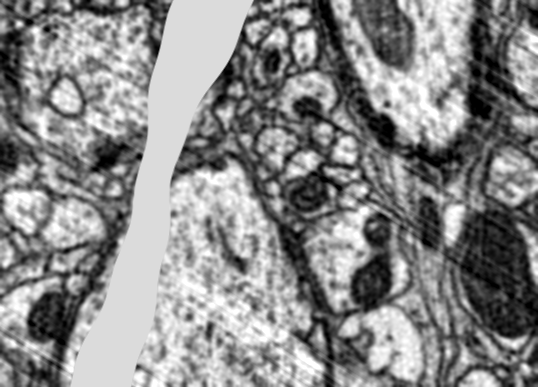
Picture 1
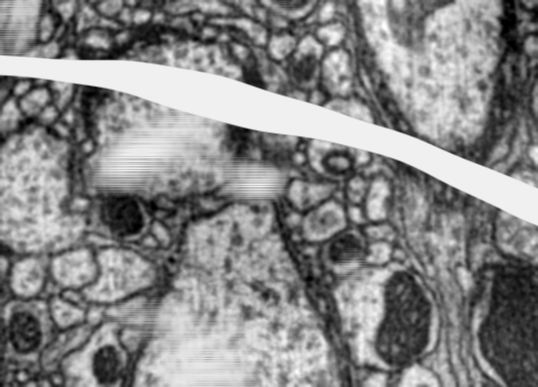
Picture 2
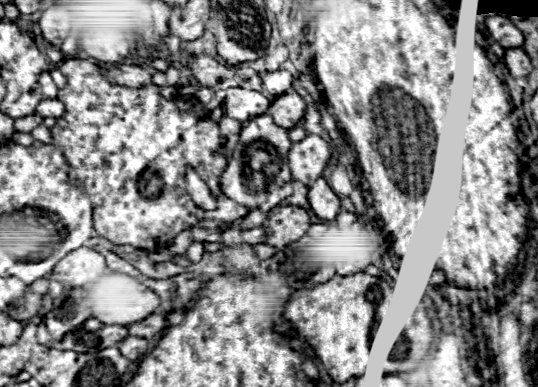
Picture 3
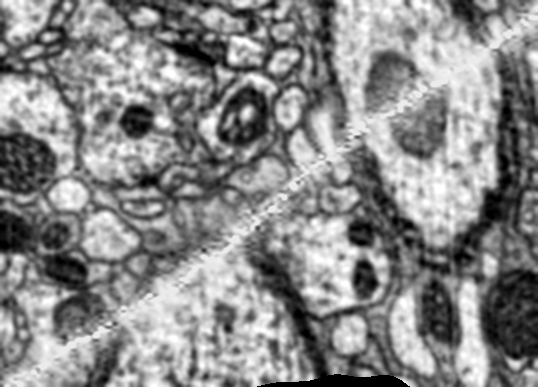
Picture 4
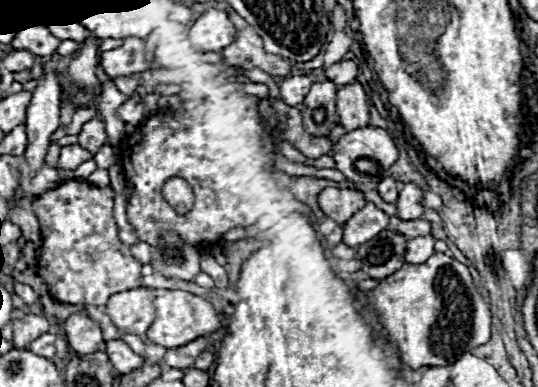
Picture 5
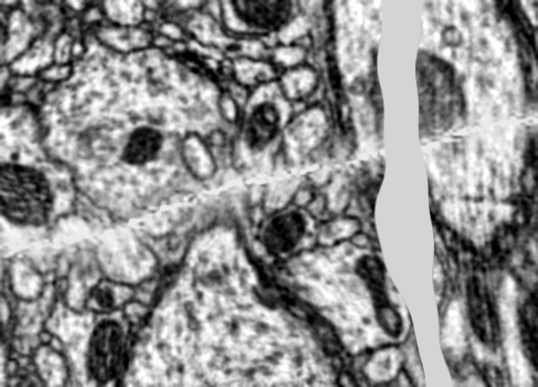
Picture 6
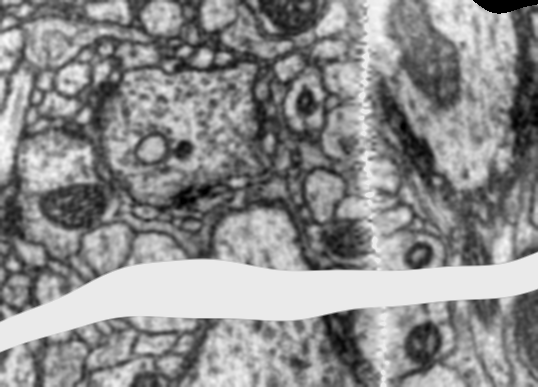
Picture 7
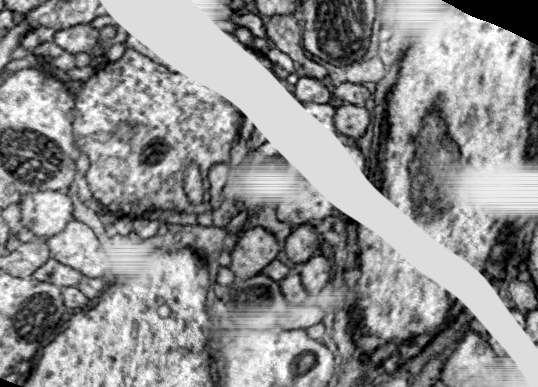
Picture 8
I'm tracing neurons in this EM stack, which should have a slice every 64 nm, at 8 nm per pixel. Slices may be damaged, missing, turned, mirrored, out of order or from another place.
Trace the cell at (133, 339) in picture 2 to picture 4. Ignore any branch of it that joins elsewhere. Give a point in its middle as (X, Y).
(124, 286)

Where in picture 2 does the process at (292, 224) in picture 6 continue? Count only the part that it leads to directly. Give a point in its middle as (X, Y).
(343, 254)

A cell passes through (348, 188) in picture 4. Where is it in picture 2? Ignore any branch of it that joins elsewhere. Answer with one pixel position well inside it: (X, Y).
(379, 253)

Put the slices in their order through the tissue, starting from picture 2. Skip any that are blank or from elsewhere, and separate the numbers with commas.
2, 5, 1, 7, 8, 6, 3, 4

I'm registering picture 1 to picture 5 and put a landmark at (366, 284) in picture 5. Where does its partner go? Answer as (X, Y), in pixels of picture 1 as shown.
(302, 227)

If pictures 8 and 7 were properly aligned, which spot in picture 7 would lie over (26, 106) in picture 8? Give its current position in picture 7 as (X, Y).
(53, 167)

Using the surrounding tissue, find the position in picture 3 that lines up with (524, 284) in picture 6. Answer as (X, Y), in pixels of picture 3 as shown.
(523, 311)

